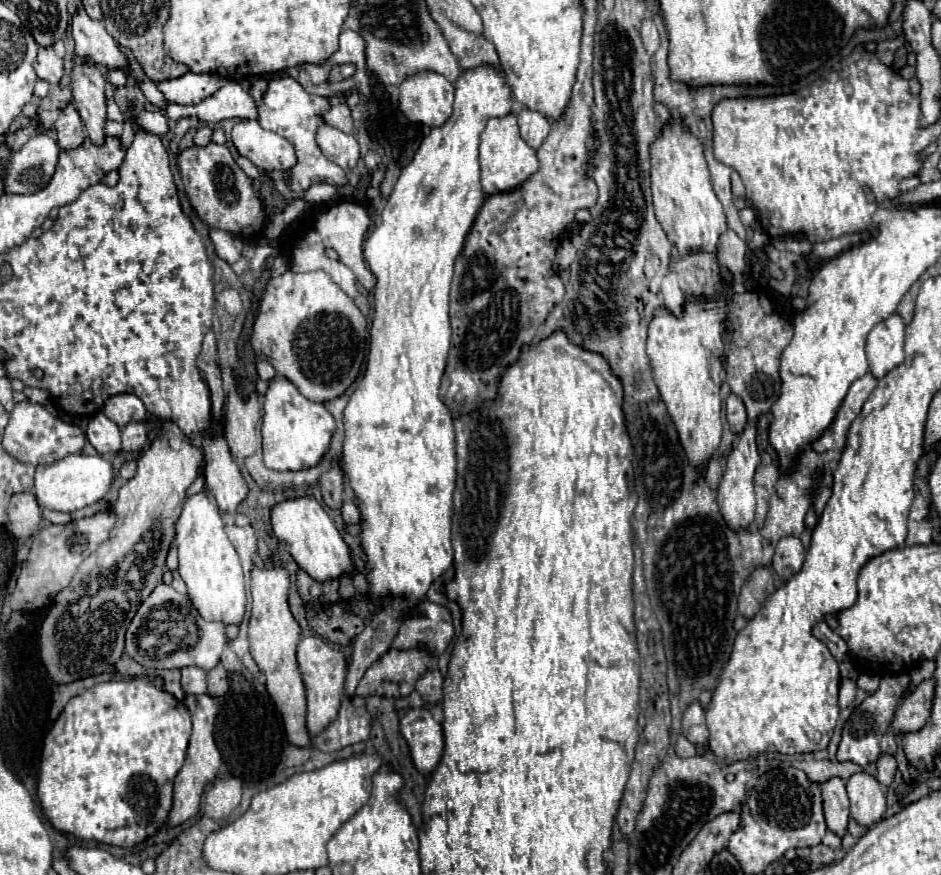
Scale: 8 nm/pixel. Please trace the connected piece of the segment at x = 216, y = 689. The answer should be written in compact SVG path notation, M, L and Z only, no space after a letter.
M218 666L208 672L208 694L212 698L222 698L228 692L228 672Z

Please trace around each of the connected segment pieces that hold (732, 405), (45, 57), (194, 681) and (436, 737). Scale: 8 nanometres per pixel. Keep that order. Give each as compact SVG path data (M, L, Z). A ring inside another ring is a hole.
M730 394L728 400L726 400L726 418L728 418L730 432L740 434L744 430L744 426L746 426L746 410L744 410L742 400L738 400L738 396L734 396L734 394Z
M40 48L36 62L34 62L34 70L38 74L38 78L50 82L50 84L58 84L64 68L62 68L62 60L54 54L52 48Z
M196 666L182 668L182 688L186 694L206 694L206 670Z
M410 708L400 720L400 732L410 746L412 762L418 772L430 776L444 752L442 726L432 718L428 708Z

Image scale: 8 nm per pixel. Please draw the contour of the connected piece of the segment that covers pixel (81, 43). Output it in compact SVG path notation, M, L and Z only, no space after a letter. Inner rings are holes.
M78 8L72 16L72 36L78 56L88 56L106 68L126 68L126 56L118 50L104 22L92 20L84 8Z

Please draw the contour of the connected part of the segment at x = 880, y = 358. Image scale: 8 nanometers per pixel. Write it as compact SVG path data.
M898 314L872 328L866 340L866 356L872 376L884 376L904 362L904 320Z

